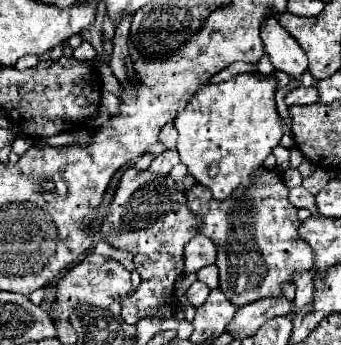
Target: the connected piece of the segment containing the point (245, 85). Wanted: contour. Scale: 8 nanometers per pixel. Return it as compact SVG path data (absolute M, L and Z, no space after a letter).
M239 74L227 82L201 86L191 96L189 104L179 110L179 114L175 118L175 128L179 132L177 152L181 156L181 162L187 166L189 174L195 178L195 182L201 182L203 186L207 186L211 190L213 198L225 200L237 188L251 186L253 172L263 164L263 160L279 144L283 130L281 130L281 124L277 118L277 108L275 108L275 88L277 88L275 78L259 80L253 74Z

